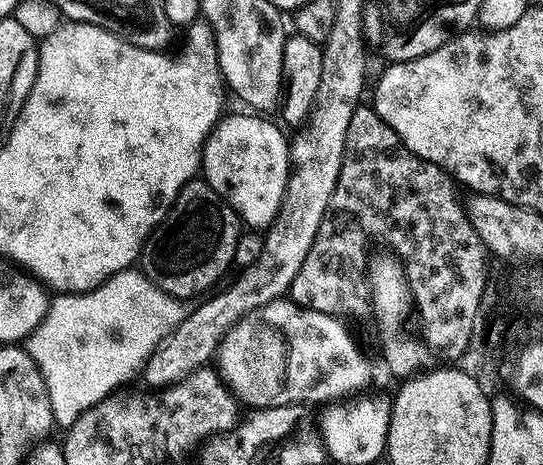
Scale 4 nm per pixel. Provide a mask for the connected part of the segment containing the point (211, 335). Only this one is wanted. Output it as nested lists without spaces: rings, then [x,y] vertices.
[[[361,37],[359,40],[332,40],[332,44],[324,41],[322,45],[324,49],[324,57],[322,58],[322,82],[318,88],[318,98],[316,99],[316,105],[312,110],[312,115],[309,117],[307,124],[300,130],[295,133],[296,141],[293,139],[290,144],[290,177],[288,179],[288,189],[284,192],[284,205],[280,208],[279,215],[276,216],[276,221],[273,223],[266,232],[266,235],[263,237],[264,245],[262,246],[262,254],[258,258],[256,265],[253,265],[251,268],[247,269],[243,273],[244,276],[240,281],[237,282],[233,288],[228,288],[225,292],[217,291],[216,297],[213,300],[205,299],[203,302],[205,304],[200,304],[192,313],[185,315],[180,321],[180,325],[173,330],[172,335],[156,349],[154,355],[144,363],[142,369],[142,377],[149,384],[149,389],[152,390],[163,390],[171,384],[177,384],[180,380],[184,380],[187,376],[191,375],[192,372],[196,372],[199,368],[205,367],[209,363],[208,359],[215,357],[220,351],[220,346],[226,340],[226,337],[229,335],[229,332],[236,324],[239,324],[247,316],[251,316],[253,312],[258,312],[260,309],[266,307],[272,300],[279,300],[291,289],[292,283],[294,282],[294,274],[298,274],[298,270],[302,270],[302,262],[306,262],[306,254],[308,254],[313,246],[315,246],[318,237],[322,232],[322,227],[320,223],[324,220],[324,215],[326,217],[330,212],[330,202],[332,195],[334,194],[335,184],[338,182],[339,171],[342,170],[342,158],[344,157],[344,147],[346,146],[346,129],[350,126],[350,118],[354,114],[354,110],[361,103],[360,95],[364,92],[364,49],[366,48],[365,37]]]

